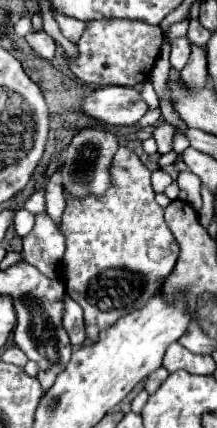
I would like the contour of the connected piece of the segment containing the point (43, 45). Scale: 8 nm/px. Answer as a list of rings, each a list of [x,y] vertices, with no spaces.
[[[30,32],[26,34],[26,40],[30,44],[30,48],[42,56],[44,60],[52,60],[56,56],[56,42],[46,34],[46,32]]]

